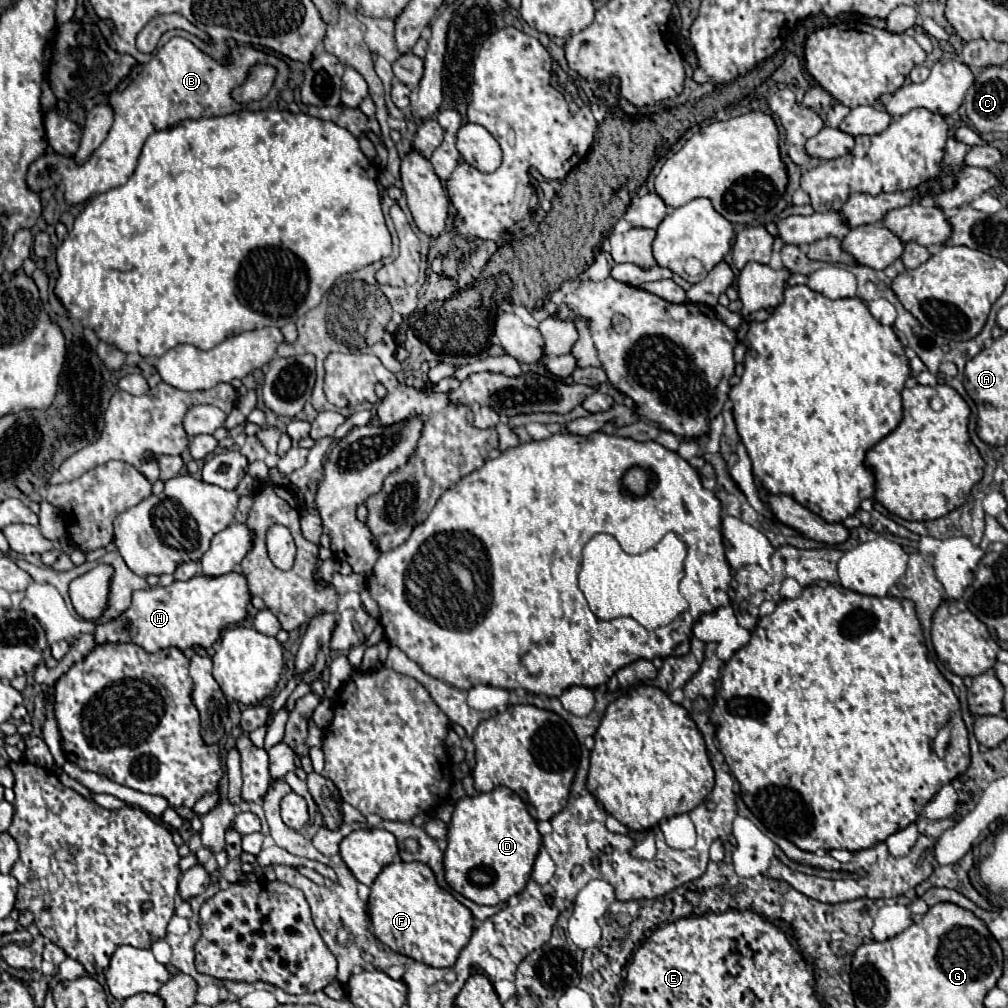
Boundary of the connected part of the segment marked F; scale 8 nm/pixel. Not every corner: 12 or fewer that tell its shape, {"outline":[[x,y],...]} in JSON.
{"outline":[[394,861],[370,887],[386,949],[452,967],[472,913],[428,865]]}

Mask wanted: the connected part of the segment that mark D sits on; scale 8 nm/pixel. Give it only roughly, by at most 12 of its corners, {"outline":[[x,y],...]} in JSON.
{"outline":[[508,787],[464,797],[446,883],[478,905],[526,887],[542,835]]}

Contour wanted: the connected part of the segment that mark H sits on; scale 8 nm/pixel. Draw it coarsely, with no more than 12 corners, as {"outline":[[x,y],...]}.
{"outline":[[240,573],[132,593],[102,643],[146,653],[200,645],[246,617]]}

